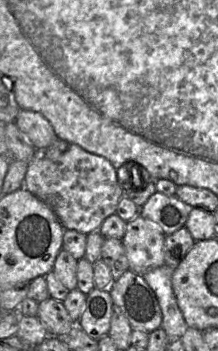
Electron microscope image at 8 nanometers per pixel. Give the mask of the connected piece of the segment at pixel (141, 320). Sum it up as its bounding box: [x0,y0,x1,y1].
[108,270,163,333]

